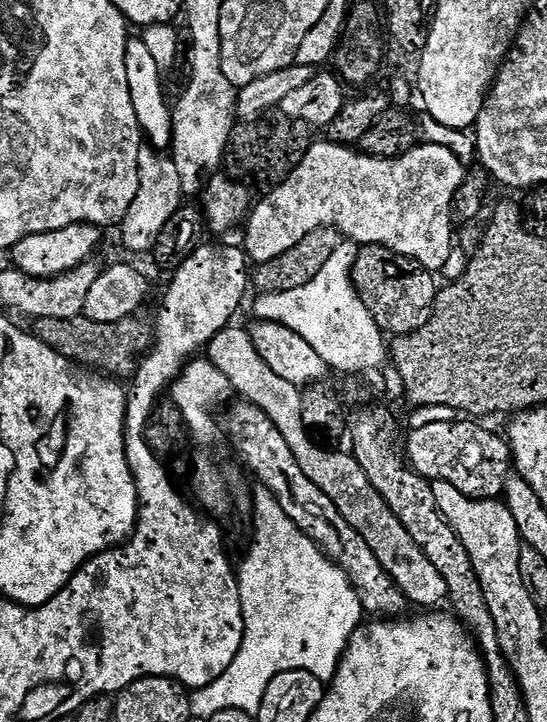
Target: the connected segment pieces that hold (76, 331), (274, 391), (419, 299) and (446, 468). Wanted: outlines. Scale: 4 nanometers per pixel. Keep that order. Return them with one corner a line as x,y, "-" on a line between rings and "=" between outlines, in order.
84,315
74,318
38,318
31,325
32,335
58,354
89,370
112,378
131,378
136,375
141,357
151,349
154,332
139,315
127,316
118,322
94,322
=
229,326
222,329
206,347
207,359
211,360
230,382
232,392
241,392
247,403
265,412
266,417
278,426
278,431
286,438
287,445
294,452
298,465
310,481
334,502
343,518
366,540
373,550
385,573
392,579
395,587
408,600
409,605
420,610
432,610
448,600
446,581
434,568
426,554
407,533
406,527
395,517
390,506
383,500
378,490
370,484
370,479
359,468
358,462
347,451
327,452
312,441
313,433
302,422
300,397
301,389
278,378
262,360
247,327
=
381,244
363,245
357,251
352,267
352,284
362,298
366,310
370,310
381,332
393,337
410,334
427,322
436,303
436,279
417,260
383,248
=
432,420
416,428
406,441
411,468
429,481
450,482
475,500
494,500
504,495
504,484
513,467
512,445
503,435
483,428
483,423
455,424
452,420

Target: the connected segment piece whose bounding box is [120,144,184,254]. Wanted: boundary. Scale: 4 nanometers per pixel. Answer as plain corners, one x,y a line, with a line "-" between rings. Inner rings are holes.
149,144
141,145
139,150
138,176
138,193
120,224
125,248
136,254
146,251
149,253
155,249
157,236
162,232
162,227
166,226
166,222
182,206
184,199
178,168
174,165
171,155

